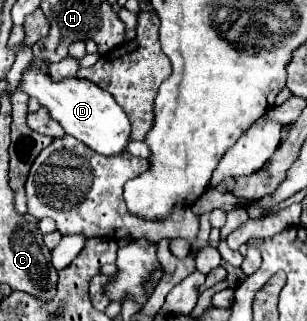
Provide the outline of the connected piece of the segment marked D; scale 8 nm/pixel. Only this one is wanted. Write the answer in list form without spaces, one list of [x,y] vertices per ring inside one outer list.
[[[28,71],[22,75],[20,87],[44,105],[50,115],[64,127],[66,135],[76,137],[92,151],[100,155],[120,155],[126,151],[130,143],[130,119],[122,111],[122,107],[114,101],[114,97],[86,79],[64,79],[54,81],[46,71]]]

